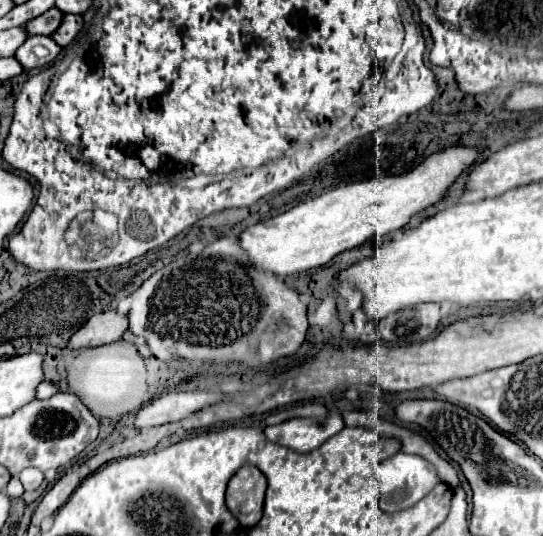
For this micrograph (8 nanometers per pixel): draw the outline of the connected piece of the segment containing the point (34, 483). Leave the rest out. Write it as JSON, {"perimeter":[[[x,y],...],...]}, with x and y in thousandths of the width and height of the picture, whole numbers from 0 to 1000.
{"perimeter":[[[48,873],[48,877],[41,877],[41,881],[33,884],[33,892],[37,892],[44,914],[48,914],[48,918],[59,918],[59,914],[66,914],[66,910],[77,903],[81,884],[77,884],[74,877],[66,877],[66,873]]]}

